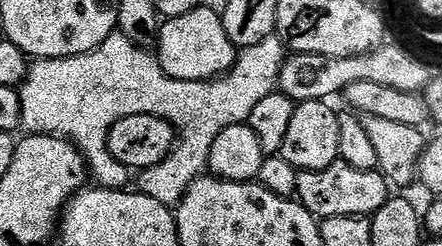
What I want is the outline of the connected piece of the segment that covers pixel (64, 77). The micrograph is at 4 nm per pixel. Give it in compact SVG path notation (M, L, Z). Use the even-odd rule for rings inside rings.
M116 32L110 34L97 49L84 54L72 58L41 58L32 61L27 77L18 87L23 113L21 126L24 131L27 129L28 135L41 134L46 130L46 133L62 136L79 144L83 138L83 118L114 120L123 117L124 114L155 114L158 118L164 118L178 131L175 149L164 162L138 175L138 189L145 196L175 208L185 196L187 189L198 178L204 177L211 161L213 140L217 140L217 136L225 132L225 128L250 123L251 113L253 108L257 108L257 103L265 100L265 96L276 93L285 57L285 43L277 36L272 36L261 40L261 44L242 47L238 51L235 67L227 74L211 79L210 82L173 80L159 67L158 57L151 55L150 58L147 54L150 53L144 47L133 44L133 40Z

